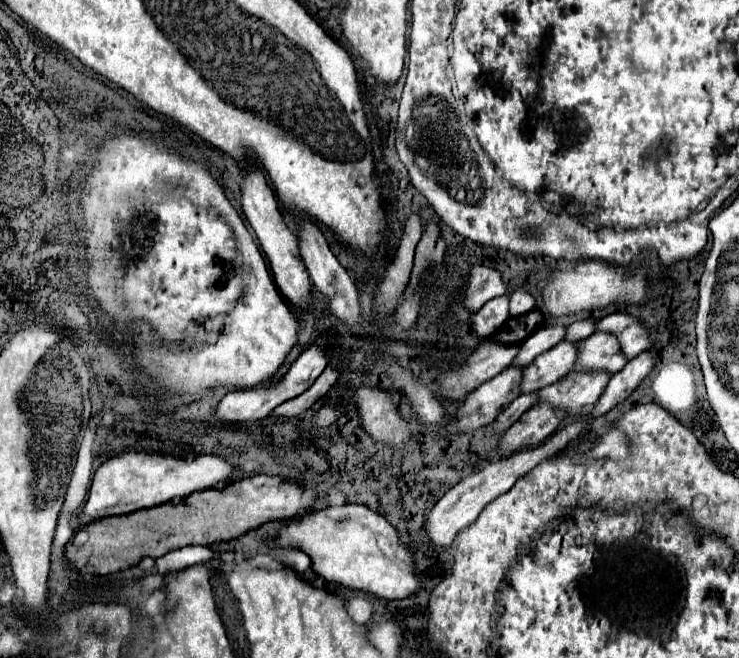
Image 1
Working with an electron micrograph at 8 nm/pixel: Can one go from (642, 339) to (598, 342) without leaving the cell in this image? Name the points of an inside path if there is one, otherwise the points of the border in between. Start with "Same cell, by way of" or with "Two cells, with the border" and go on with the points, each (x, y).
Two cells, with the border (596, 331), (614, 333), (622, 347), (622, 352), (626, 354), (628, 360)

